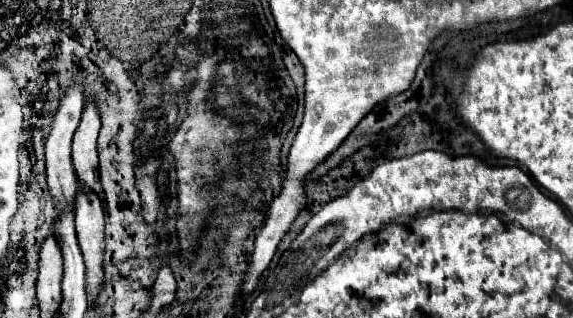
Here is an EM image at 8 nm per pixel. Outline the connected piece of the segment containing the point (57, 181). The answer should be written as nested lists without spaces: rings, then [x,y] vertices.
[[[72,83],[64,95],[60,97],[60,105],[54,113],[50,135],[46,139],[46,175],[48,175],[48,189],[52,197],[56,199],[56,205],[68,205],[68,209],[74,209],[74,197],[76,197],[76,173],[70,157],[70,145],[72,145],[72,135],[78,127],[78,121],[82,117],[82,107],[84,107],[84,87],[78,83]]]

